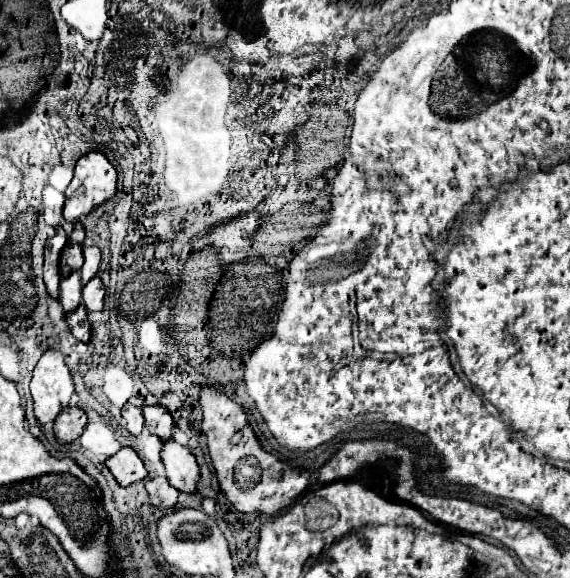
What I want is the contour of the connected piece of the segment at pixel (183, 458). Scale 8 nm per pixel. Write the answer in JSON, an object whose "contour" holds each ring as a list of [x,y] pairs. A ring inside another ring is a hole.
{"contour":[[[169,440],[161,450],[161,460],[167,470],[167,480],[173,488],[185,494],[197,494],[197,482],[201,478],[201,472],[197,458],[189,452],[189,448],[177,444],[175,440]]]}

